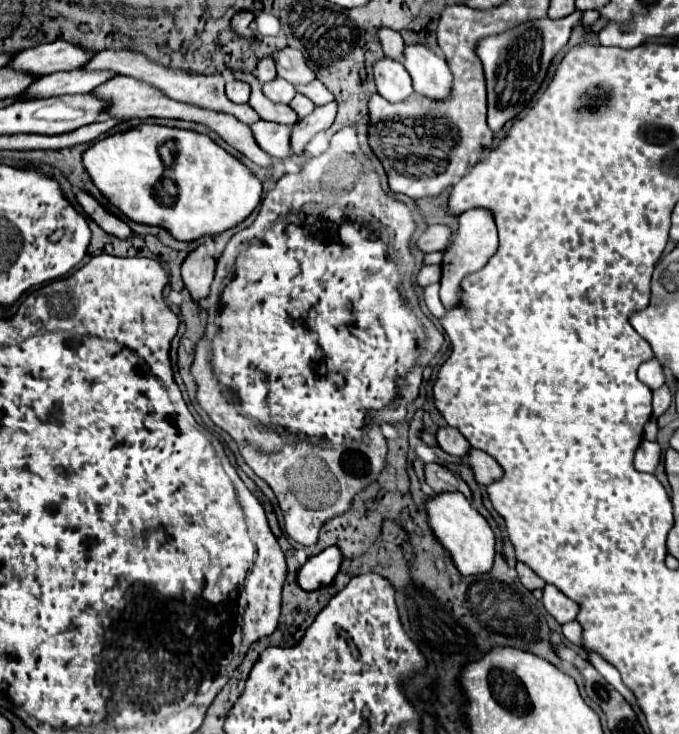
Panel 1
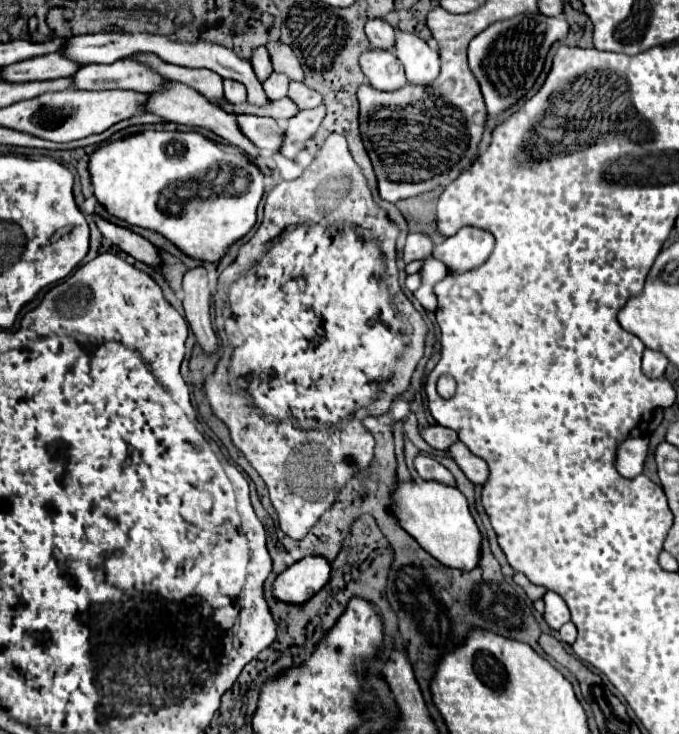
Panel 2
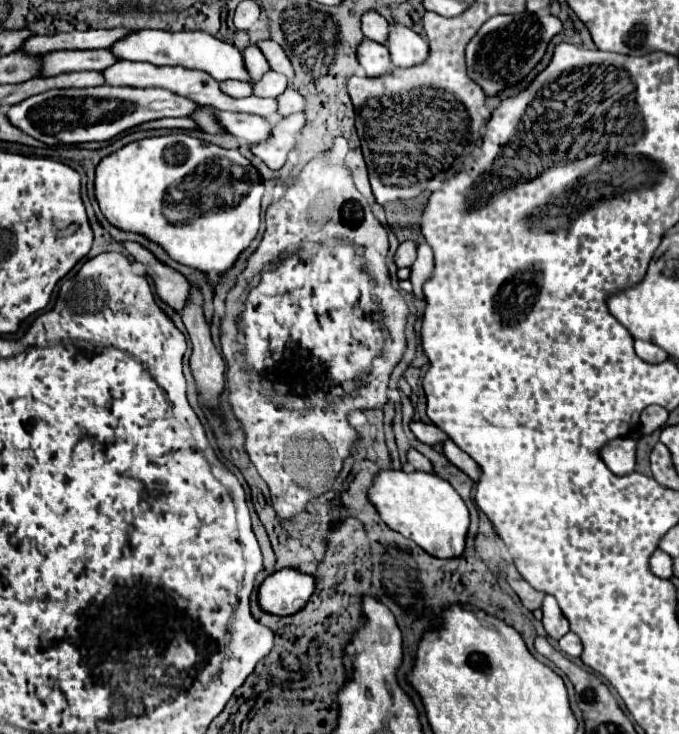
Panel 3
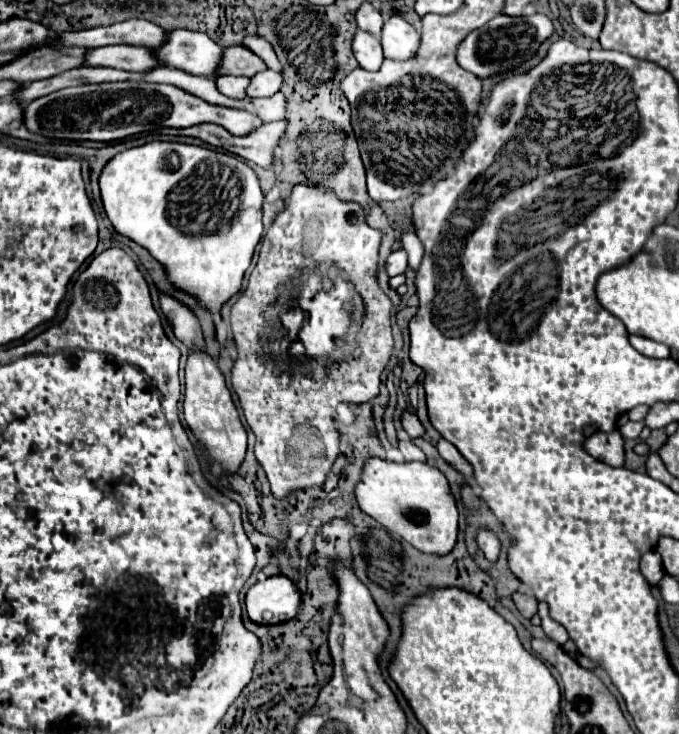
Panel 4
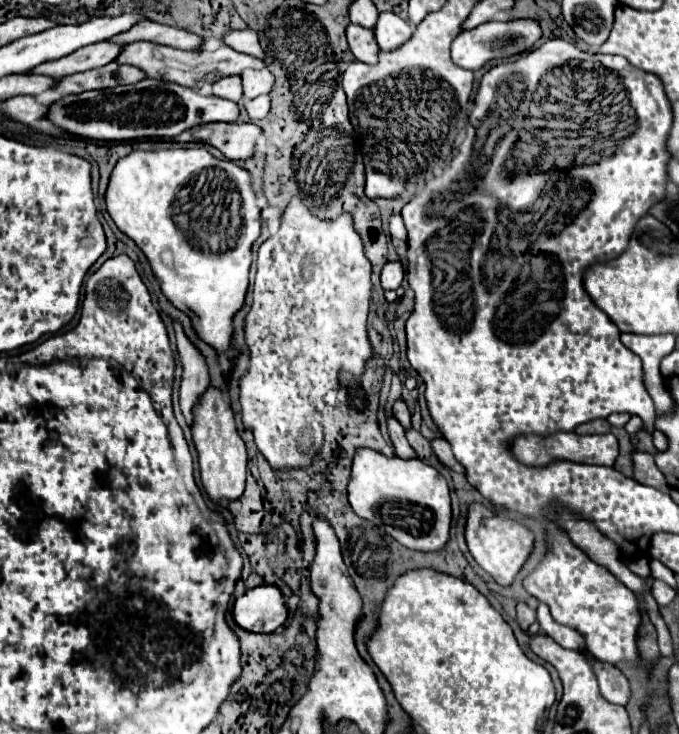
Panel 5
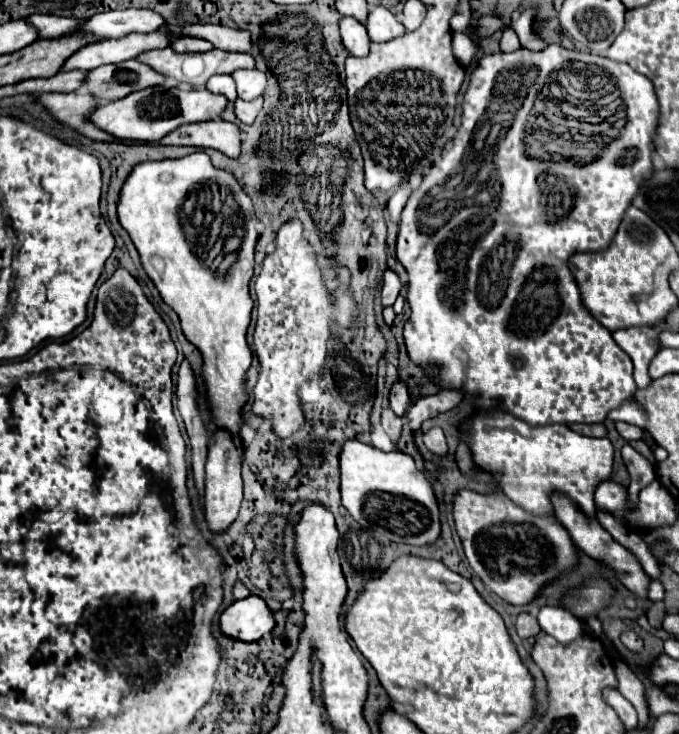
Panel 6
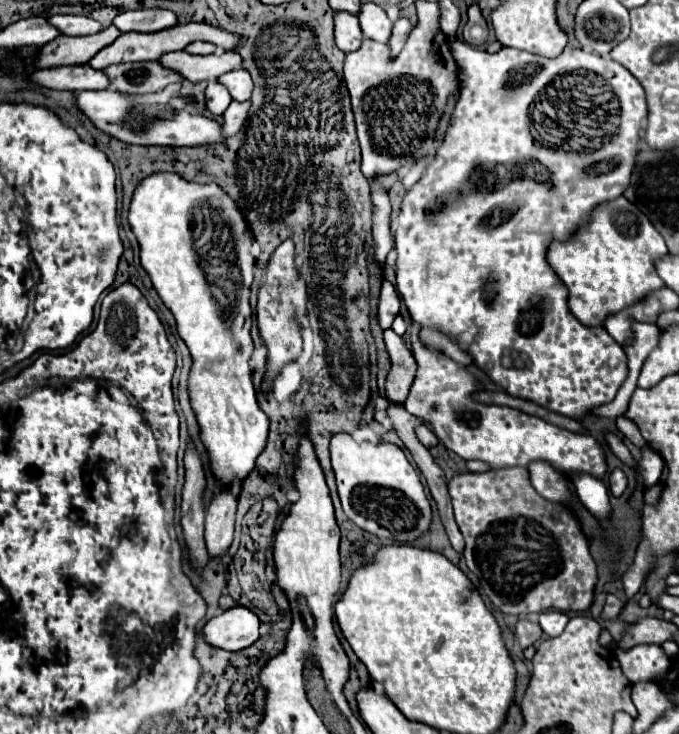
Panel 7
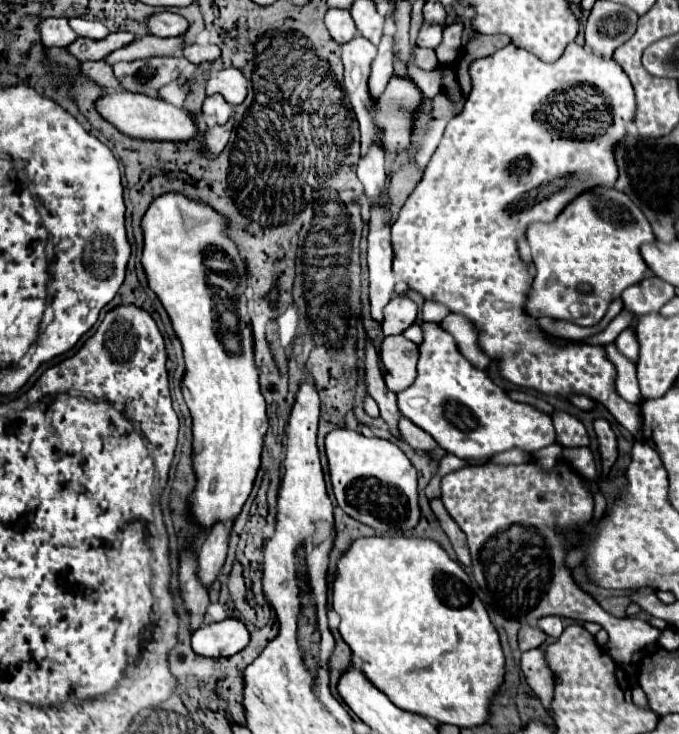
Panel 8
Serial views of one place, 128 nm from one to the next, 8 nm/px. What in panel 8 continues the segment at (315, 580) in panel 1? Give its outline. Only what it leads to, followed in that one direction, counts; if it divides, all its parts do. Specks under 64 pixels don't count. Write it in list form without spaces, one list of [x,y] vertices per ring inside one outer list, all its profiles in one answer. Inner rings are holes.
[[[226,618],[222,622],[212,622],[198,628],[192,634],[192,648],[200,656],[232,656],[244,650],[250,642],[250,632],[246,624],[238,618]]]

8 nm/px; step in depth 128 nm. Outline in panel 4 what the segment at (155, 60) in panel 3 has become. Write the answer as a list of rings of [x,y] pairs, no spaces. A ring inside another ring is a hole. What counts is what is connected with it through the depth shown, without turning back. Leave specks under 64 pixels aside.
[[[172,30],[168,32],[168,40],[152,50],[160,66],[172,66],[208,78],[218,76],[222,52],[224,48],[218,48],[208,34],[194,30]]]

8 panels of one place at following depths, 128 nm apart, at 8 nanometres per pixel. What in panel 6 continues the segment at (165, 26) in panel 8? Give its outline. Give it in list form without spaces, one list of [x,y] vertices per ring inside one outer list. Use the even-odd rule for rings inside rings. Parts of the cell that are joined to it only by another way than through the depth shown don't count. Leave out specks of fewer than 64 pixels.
[[[120,10],[120,12],[102,12],[90,16],[80,24],[80,34],[94,34],[98,38],[118,38],[134,32],[156,32],[164,24],[164,18],[152,10]]]

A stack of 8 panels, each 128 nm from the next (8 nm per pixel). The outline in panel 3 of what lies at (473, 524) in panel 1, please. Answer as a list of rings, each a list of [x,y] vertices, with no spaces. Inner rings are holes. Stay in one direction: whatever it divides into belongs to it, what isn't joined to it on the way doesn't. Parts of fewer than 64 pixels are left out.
[[[382,470],[370,488],[370,502],[392,530],[400,532],[404,538],[414,540],[430,556],[444,560],[464,556],[470,512],[448,480],[428,472]]]

